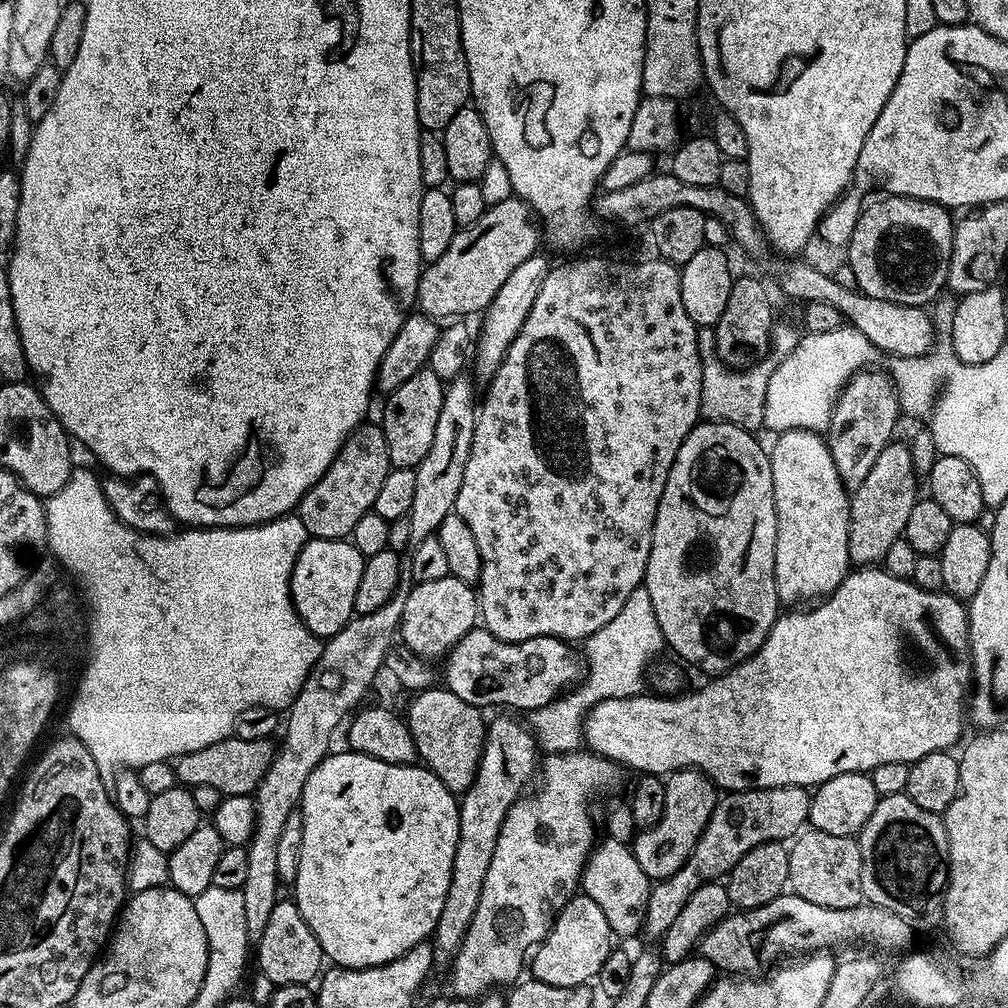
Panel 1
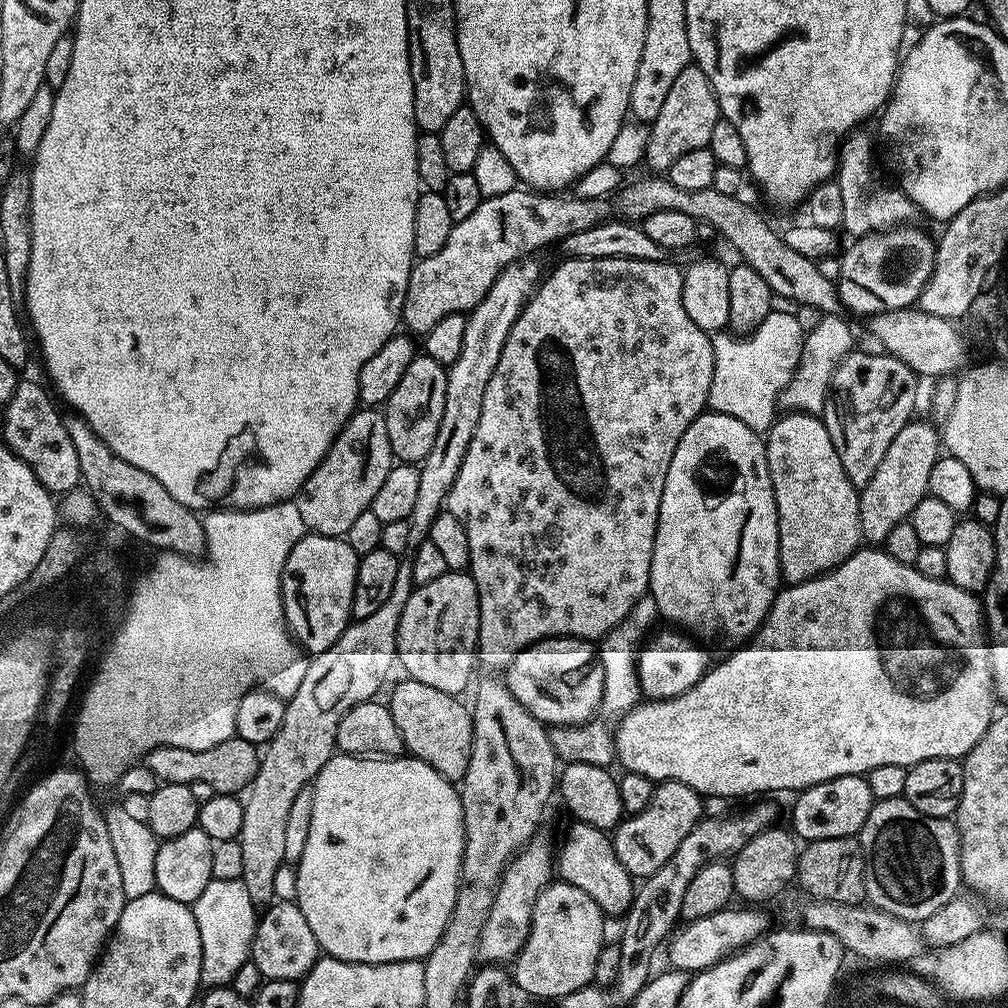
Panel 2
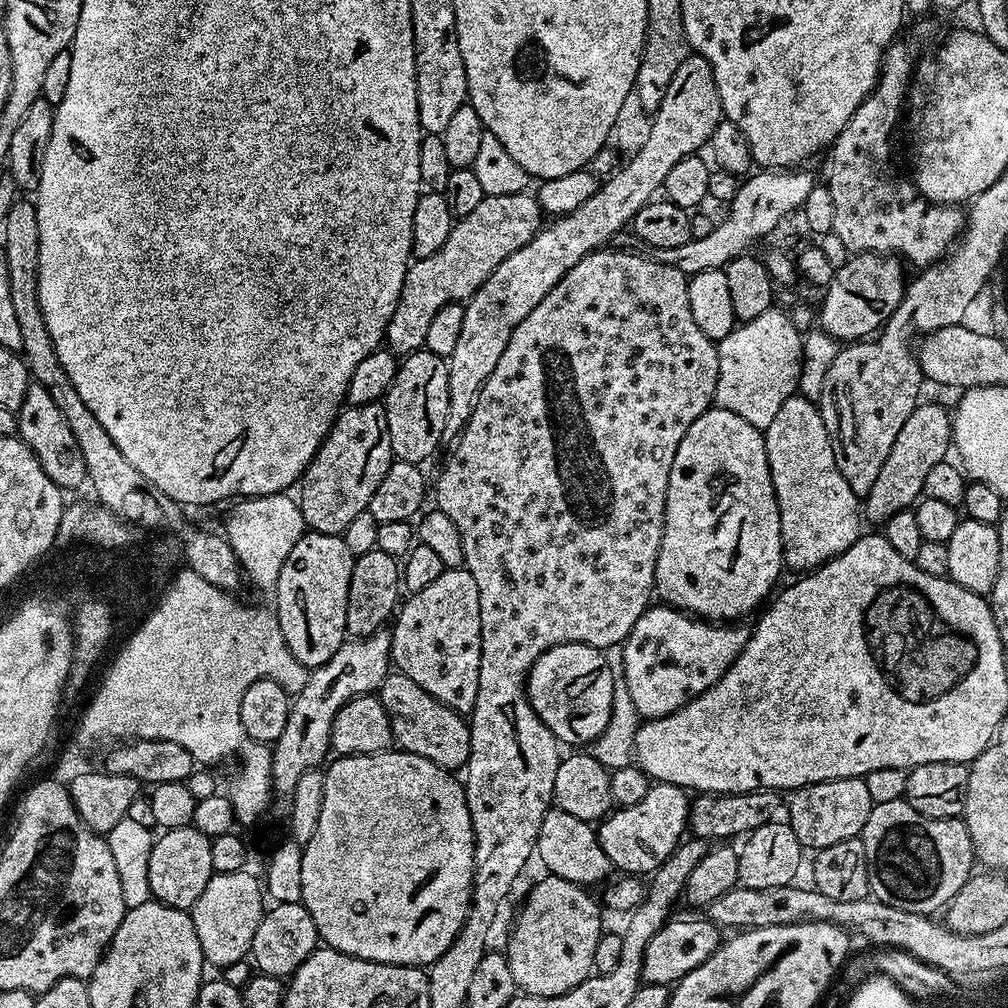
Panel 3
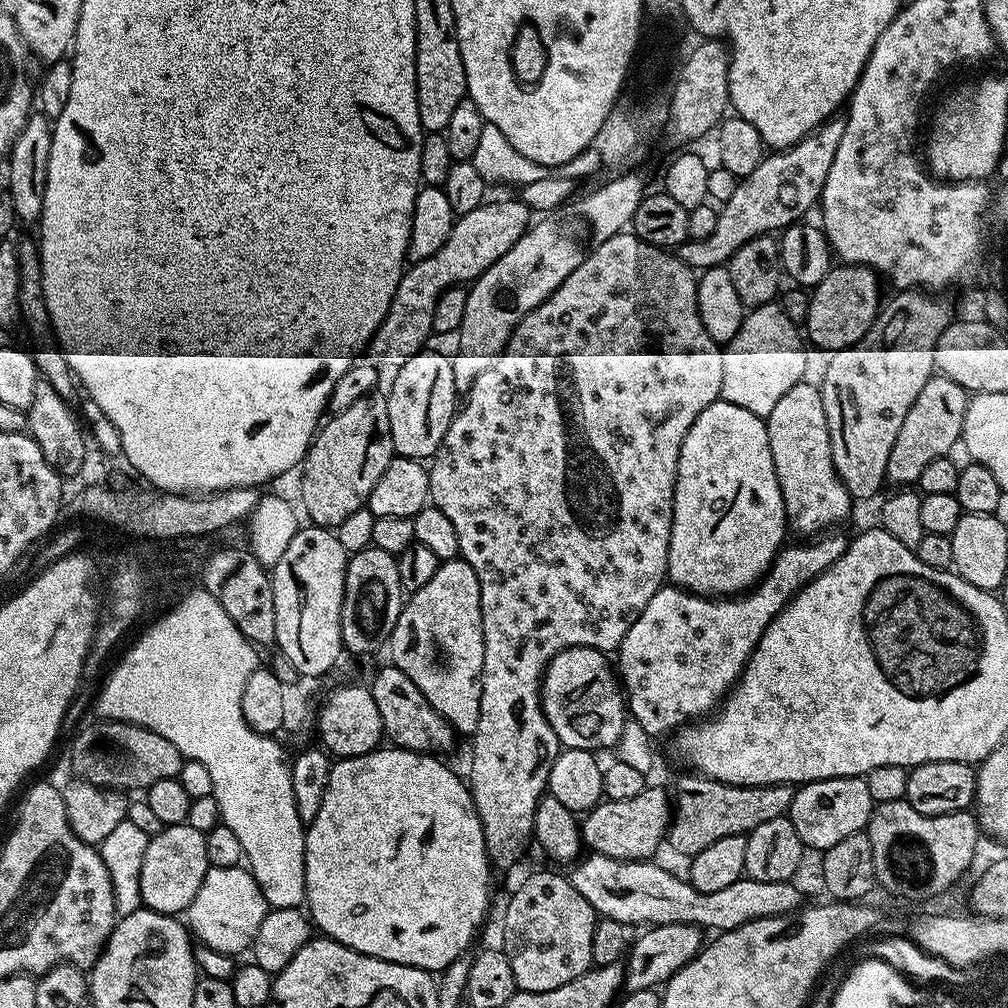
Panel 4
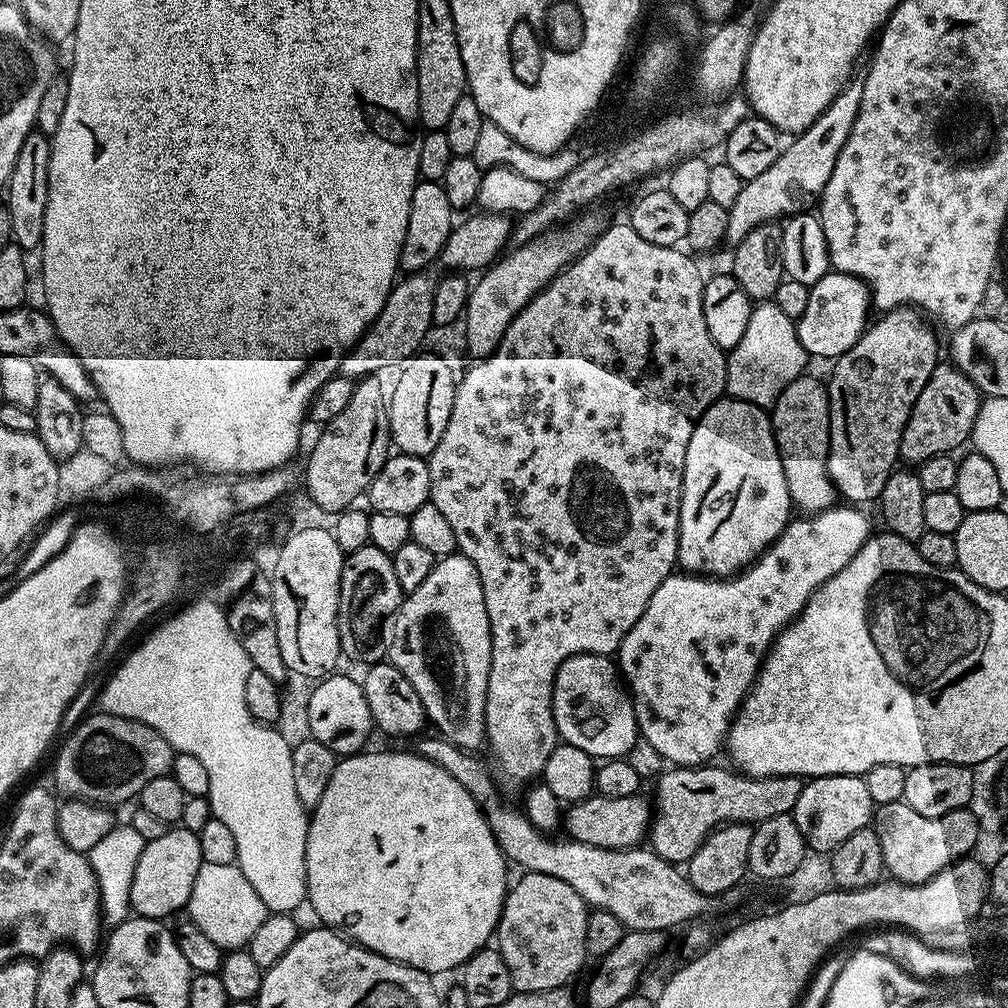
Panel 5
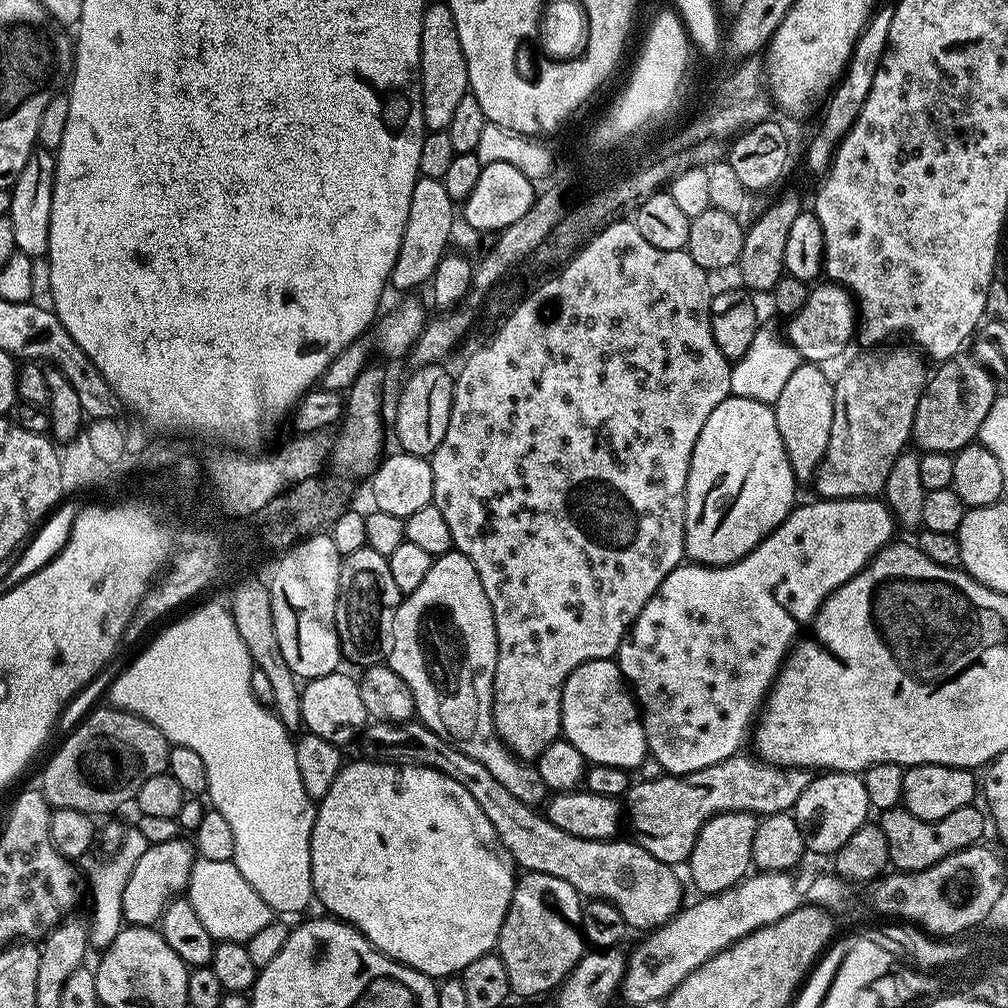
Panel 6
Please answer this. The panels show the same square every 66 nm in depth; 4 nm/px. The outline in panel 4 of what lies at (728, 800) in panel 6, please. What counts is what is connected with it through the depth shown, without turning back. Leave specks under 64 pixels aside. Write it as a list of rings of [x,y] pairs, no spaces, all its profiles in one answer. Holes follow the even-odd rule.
[[[688,774],[676,784],[674,792],[674,815],[666,837],[667,843],[680,856],[697,856],[706,846],[714,846],[718,838],[747,836],[762,822],[778,818],[787,813],[792,805],[793,785],[767,784],[766,786],[742,786],[741,784],[723,784],[710,780],[707,776]]]

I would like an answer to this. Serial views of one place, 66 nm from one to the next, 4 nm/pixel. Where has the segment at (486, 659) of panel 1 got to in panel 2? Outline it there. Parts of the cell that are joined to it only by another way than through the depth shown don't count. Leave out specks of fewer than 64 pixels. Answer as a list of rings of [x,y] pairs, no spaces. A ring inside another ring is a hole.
[[[558,636],[531,644],[512,658],[510,687],[514,698],[546,726],[589,723],[603,698],[603,670],[597,660],[597,649],[587,640]]]

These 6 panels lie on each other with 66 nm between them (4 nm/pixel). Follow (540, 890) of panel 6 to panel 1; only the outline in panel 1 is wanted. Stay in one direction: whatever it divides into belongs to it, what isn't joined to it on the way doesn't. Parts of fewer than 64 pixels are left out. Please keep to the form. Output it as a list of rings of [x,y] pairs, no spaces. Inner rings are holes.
[[[577,894],[556,913],[548,929],[548,937],[537,944],[531,953],[531,979],[558,987],[587,985],[595,981],[596,975],[602,970],[602,962],[606,962],[613,947],[614,933],[601,908],[589,896]]]

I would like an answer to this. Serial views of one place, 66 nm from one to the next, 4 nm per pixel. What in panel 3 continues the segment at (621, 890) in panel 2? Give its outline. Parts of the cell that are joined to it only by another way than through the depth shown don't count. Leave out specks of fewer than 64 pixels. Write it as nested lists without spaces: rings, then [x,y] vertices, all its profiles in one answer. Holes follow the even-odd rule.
[[[555,806],[549,808],[542,818],[535,855],[538,860],[540,856],[541,862],[544,863],[545,873],[581,886],[592,886],[588,884],[596,884],[604,879],[607,881],[614,872],[610,858],[606,858],[606,850],[602,850],[600,845],[597,829],[589,821],[574,818],[574,814],[566,814],[566,810]]]

